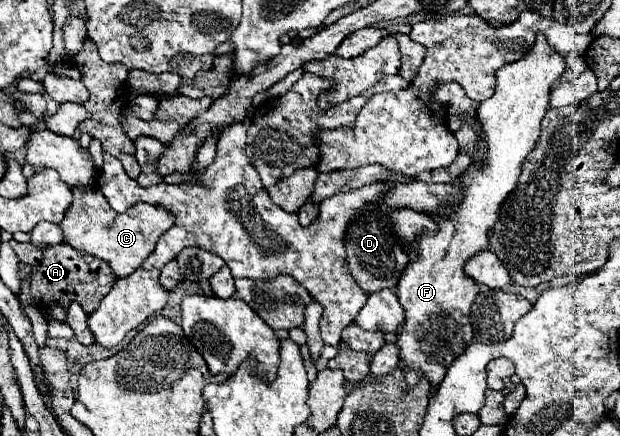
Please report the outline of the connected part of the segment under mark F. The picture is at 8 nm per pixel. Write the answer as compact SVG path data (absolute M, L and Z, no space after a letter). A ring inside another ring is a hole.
M537 34L531 52L521 60L503 66L497 72L495 94L477 106L487 142L487 154L481 158L483 166L477 168L471 164L469 170L455 180L465 186L465 198L457 210L445 206L447 218L435 216L439 232L435 236L419 238L417 260L405 268L397 286L397 296L405 308L405 324L401 326L401 332L397 332L397 346L399 358L405 364L407 384L417 384L423 374L435 390L449 364L463 354L473 340L469 312L479 288L473 280L467 280L463 264L469 256L487 248L487 230L497 222L501 202L517 184L521 162L539 140L539 126L549 108L549 88L563 70L565 56L557 50L553 52L547 38Z

